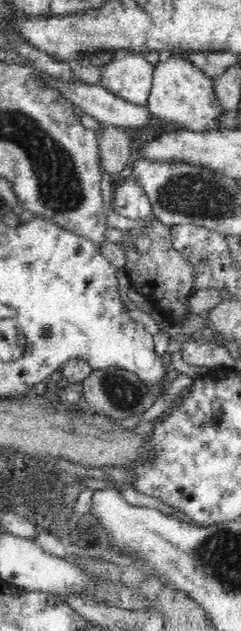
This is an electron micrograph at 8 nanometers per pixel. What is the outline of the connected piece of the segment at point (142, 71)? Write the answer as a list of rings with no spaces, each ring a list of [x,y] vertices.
[[[125,53],[118,57],[113,57],[109,63],[103,65],[100,85],[107,88],[109,92],[113,92],[113,94],[133,102],[133,104],[147,106],[149,93],[151,93],[153,71],[155,71],[155,65],[145,60],[144,54]]]

